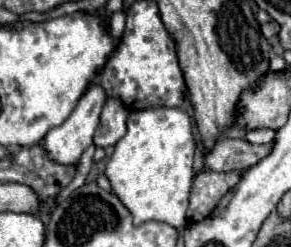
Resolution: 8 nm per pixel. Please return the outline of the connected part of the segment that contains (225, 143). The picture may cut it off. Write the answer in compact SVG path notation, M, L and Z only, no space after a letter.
M218 140L212 152L204 154L204 164L212 172L246 172L274 148L274 140L268 144L250 144L242 140Z

